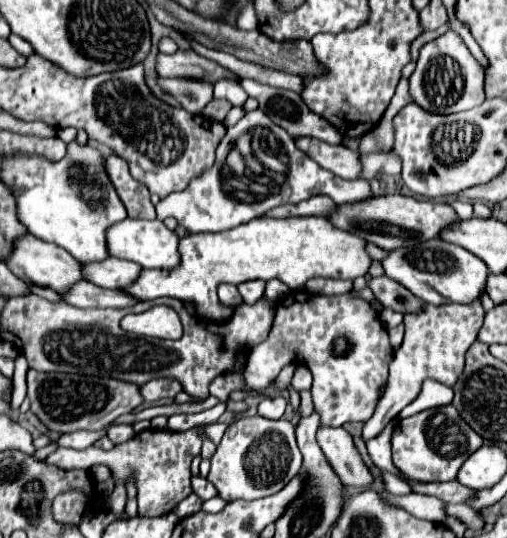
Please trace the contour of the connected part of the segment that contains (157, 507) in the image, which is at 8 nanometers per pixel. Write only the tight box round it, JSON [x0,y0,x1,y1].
[48,428,202,518]

